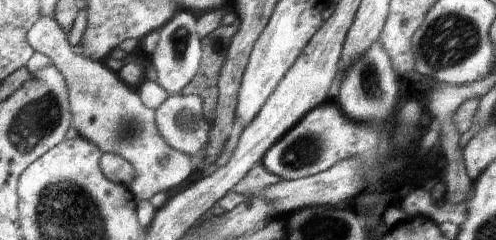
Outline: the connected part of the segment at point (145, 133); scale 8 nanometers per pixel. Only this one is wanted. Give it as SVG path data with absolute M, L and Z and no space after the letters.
M40 17L31 26L26 38L31 48L47 55L64 74L78 134L95 143L103 154L118 155L133 166L134 178L128 186L138 200L149 201L157 193L183 184L196 169L192 158L165 142L156 128L155 110L141 102L137 90L129 88L104 62L74 52L66 32L54 18Z

